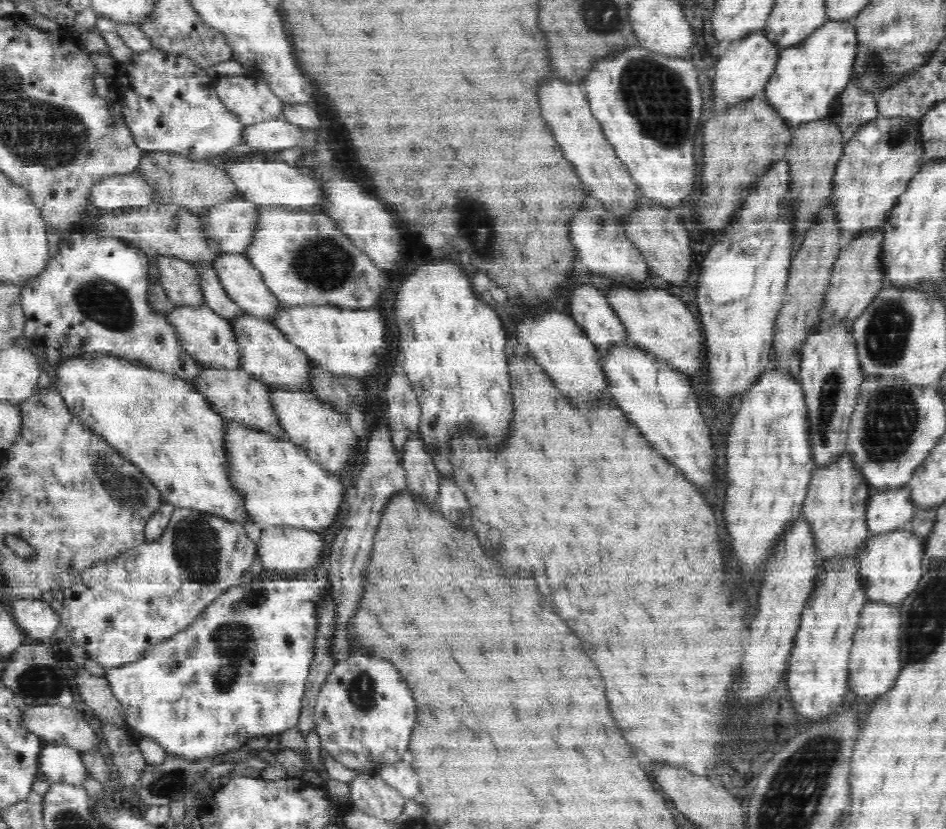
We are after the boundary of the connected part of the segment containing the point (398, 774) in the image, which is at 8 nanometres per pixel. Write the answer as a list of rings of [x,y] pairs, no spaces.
[[[403,761],[392,765],[382,765],[377,771],[378,777],[389,786],[392,786],[406,800],[415,800],[414,798],[420,792],[418,784],[418,774],[412,766]]]

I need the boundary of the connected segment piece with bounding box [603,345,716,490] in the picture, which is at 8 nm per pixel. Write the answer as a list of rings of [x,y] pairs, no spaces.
[[[622,345],[603,358],[614,404],[640,428],[652,448],[684,474],[684,478],[694,482],[700,490],[710,490],[716,482],[714,440],[704,412],[698,402],[690,398],[694,390],[686,375],[634,345]]]

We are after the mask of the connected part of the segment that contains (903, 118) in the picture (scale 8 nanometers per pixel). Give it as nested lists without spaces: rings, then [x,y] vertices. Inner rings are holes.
[[[879,112],[874,118],[858,126],[858,130],[845,142],[844,154],[838,161],[833,178],[836,188],[832,189],[840,210],[844,238],[850,239],[863,227],[879,226],[906,190],[910,179],[925,162],[925,145],[922,138],[921,119],[910,118],[907,114],[884,114]]]

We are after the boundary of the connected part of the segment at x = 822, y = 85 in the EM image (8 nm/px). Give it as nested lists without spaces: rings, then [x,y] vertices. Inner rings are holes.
[[[828,18],[806,37],[781,50],[774,74],[764,88],[769,102],[777,107],[791,127],[829,114],[831,104],[853,76],[860,43],[853,18]]]

